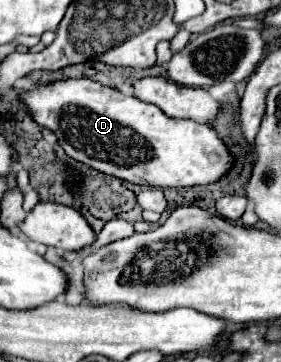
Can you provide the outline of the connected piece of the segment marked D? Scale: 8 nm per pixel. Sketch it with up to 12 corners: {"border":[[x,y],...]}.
{"border":[[86,78],[22,100],[70,158],[158,188],[234,158],[210,124]]}

